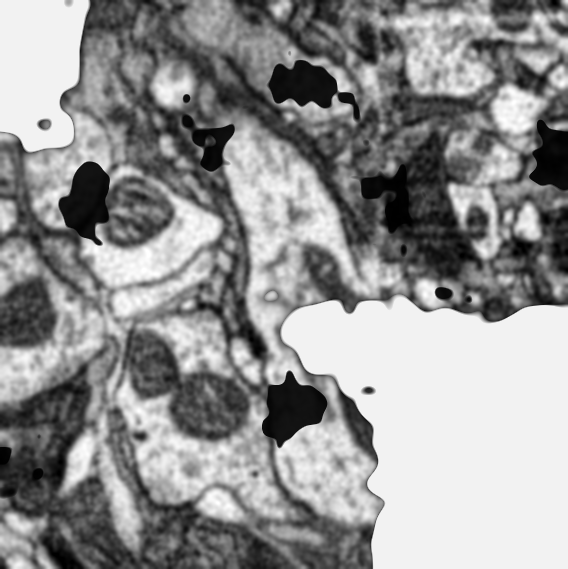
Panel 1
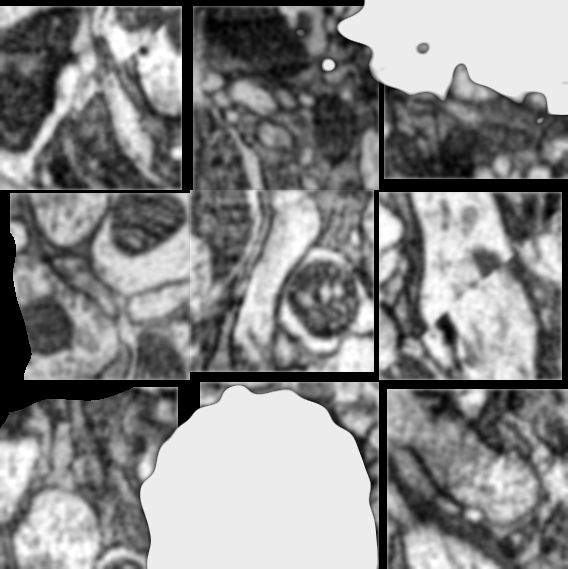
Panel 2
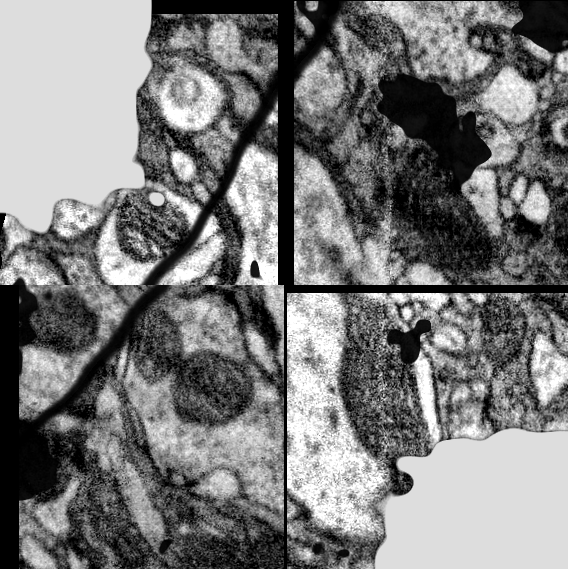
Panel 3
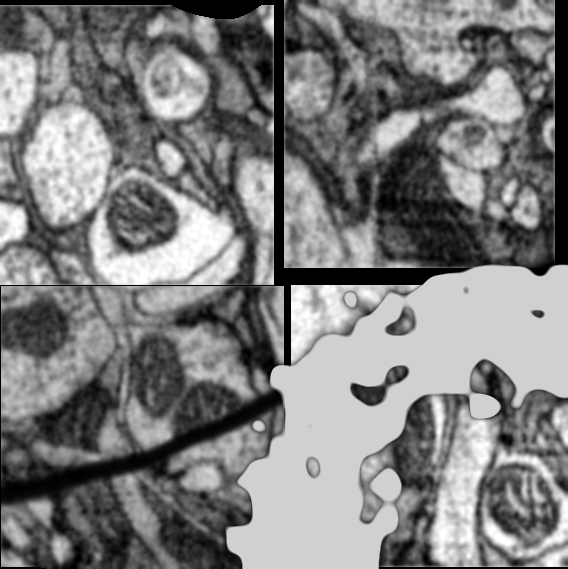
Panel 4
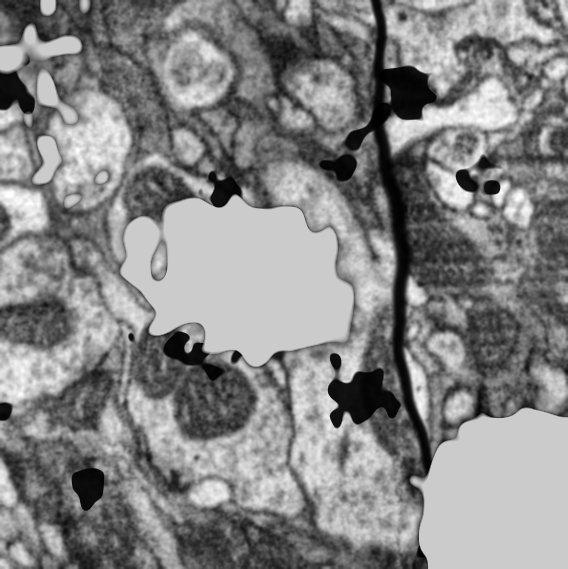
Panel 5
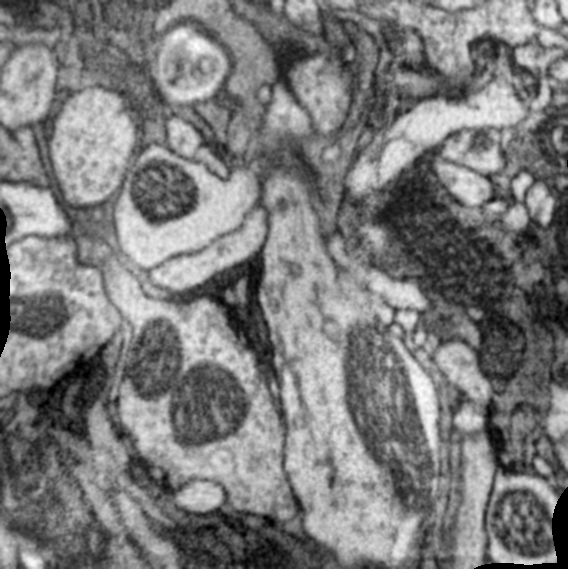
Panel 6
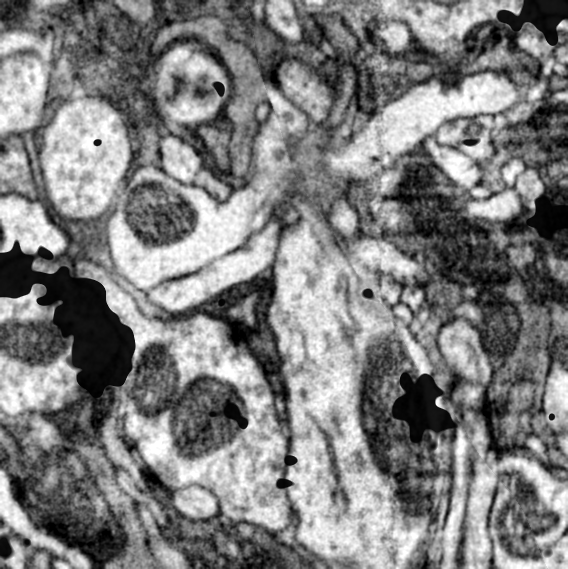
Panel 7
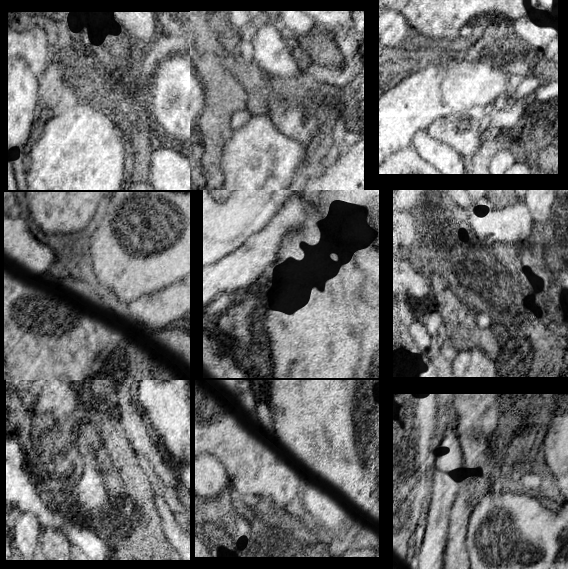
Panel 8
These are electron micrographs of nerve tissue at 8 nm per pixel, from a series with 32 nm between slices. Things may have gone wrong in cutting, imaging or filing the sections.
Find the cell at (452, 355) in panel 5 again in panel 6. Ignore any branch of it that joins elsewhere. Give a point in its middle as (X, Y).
(458, 363)

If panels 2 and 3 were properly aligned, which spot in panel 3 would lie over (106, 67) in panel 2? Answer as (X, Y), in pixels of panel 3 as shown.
(129, 420)

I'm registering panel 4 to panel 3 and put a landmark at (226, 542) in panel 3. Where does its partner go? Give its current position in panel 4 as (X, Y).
(215, 538)

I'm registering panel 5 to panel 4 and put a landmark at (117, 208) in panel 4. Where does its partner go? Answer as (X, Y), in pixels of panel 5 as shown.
(134, 195)

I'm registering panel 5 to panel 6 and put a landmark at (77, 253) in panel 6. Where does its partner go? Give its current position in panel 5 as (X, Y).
(72, 259)

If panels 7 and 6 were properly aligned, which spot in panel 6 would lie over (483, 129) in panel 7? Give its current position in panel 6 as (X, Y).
(488, 142)

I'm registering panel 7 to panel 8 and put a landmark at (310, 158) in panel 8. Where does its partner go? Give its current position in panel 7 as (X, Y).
(321, 129)

